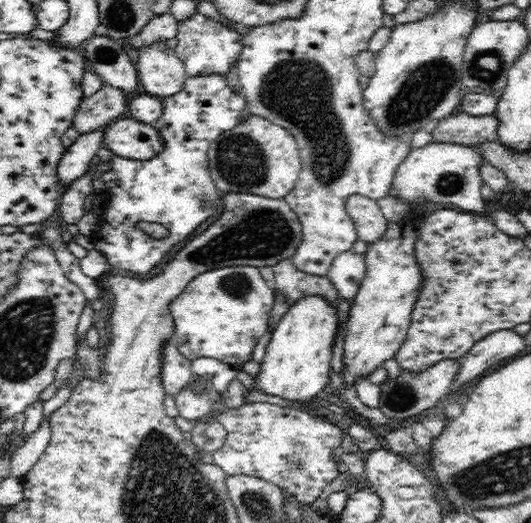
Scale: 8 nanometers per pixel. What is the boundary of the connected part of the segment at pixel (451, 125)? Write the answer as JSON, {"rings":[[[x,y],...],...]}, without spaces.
{"rings":[[[456,112],[439,120],[431,131],[432,142],[457,143],[457,145],[477,146],[497,141],[496,133],[499,121],[493,115],[474,116]]]}

